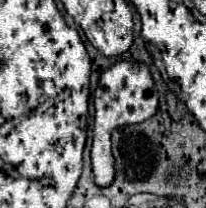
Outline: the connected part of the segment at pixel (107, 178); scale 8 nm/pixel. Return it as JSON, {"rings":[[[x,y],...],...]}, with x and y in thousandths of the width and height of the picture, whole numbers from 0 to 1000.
{"rings":[[[471,611],[471,649],[451,649],[442,697],[442,784],[451,784],[451,861],[471,899],[529,899],[549,880],[549,736],[539,736],[539,630],[529,611]]]}

